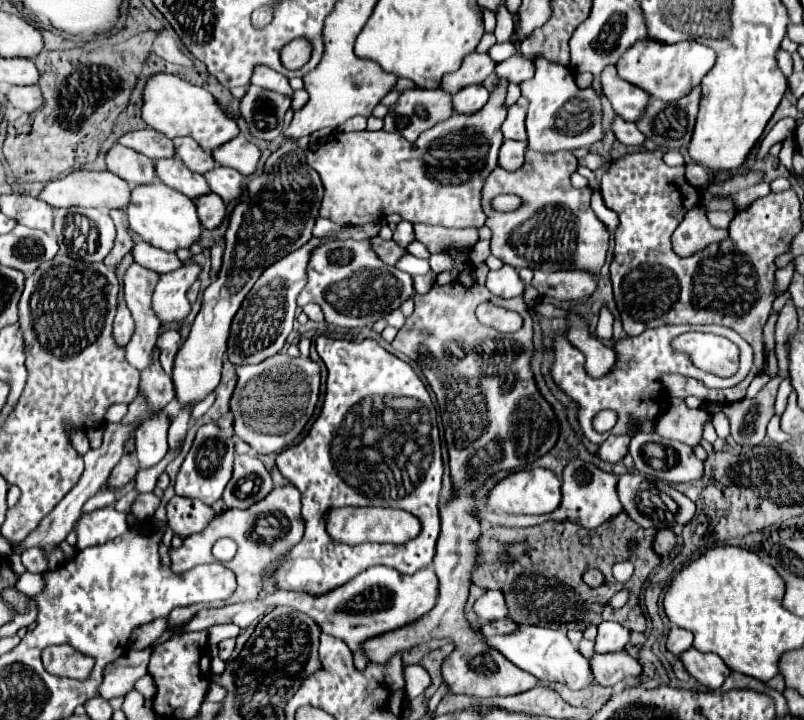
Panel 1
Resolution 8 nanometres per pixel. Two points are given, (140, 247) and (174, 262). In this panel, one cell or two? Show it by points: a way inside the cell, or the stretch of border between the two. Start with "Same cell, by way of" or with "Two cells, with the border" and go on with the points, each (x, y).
Same cell, by way of (170, 266)

